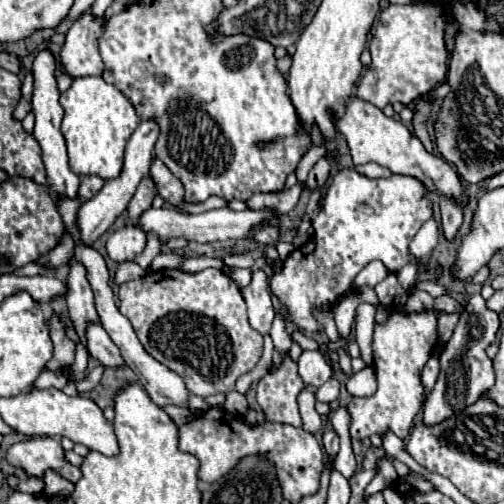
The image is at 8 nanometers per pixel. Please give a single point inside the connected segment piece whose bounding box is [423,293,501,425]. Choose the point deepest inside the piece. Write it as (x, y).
(466, 373)

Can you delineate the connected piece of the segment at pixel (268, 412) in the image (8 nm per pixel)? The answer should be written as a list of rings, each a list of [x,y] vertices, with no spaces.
[[[285,359],[275,371],[269,371],[257,383],[257,403],[265,413],[265,421],[301,427],[297,413],[297,395],[303,389],[303,381],[297,373],[297,363]]]

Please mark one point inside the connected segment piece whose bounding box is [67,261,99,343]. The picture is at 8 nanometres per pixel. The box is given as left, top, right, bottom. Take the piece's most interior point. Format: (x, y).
(80, 301)

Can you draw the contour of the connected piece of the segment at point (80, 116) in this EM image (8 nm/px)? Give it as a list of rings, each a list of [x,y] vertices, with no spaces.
[[[101,77],[73,79],[71,87],[61,93],[59,103],[65,111],[61,131],[69,149],[69,165],[77,175],[97,175],[101,179],[113,179],[121,173],[123,151],[127,139],[139,125],[139,117],[133,105],[113,85]]]

